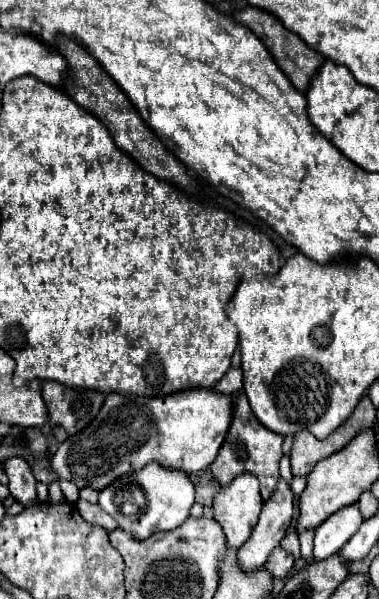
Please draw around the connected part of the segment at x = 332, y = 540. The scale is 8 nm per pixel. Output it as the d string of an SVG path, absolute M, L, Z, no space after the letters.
M357 506L345 508L343 512L335 512L335 516L331 516L331 520L323 524L323 528L315 530L315 548L313 548L315 560L323 560L329 558L331 554L337 554L341 546L351 538L351 534L359 530L361 522L363 518Z

